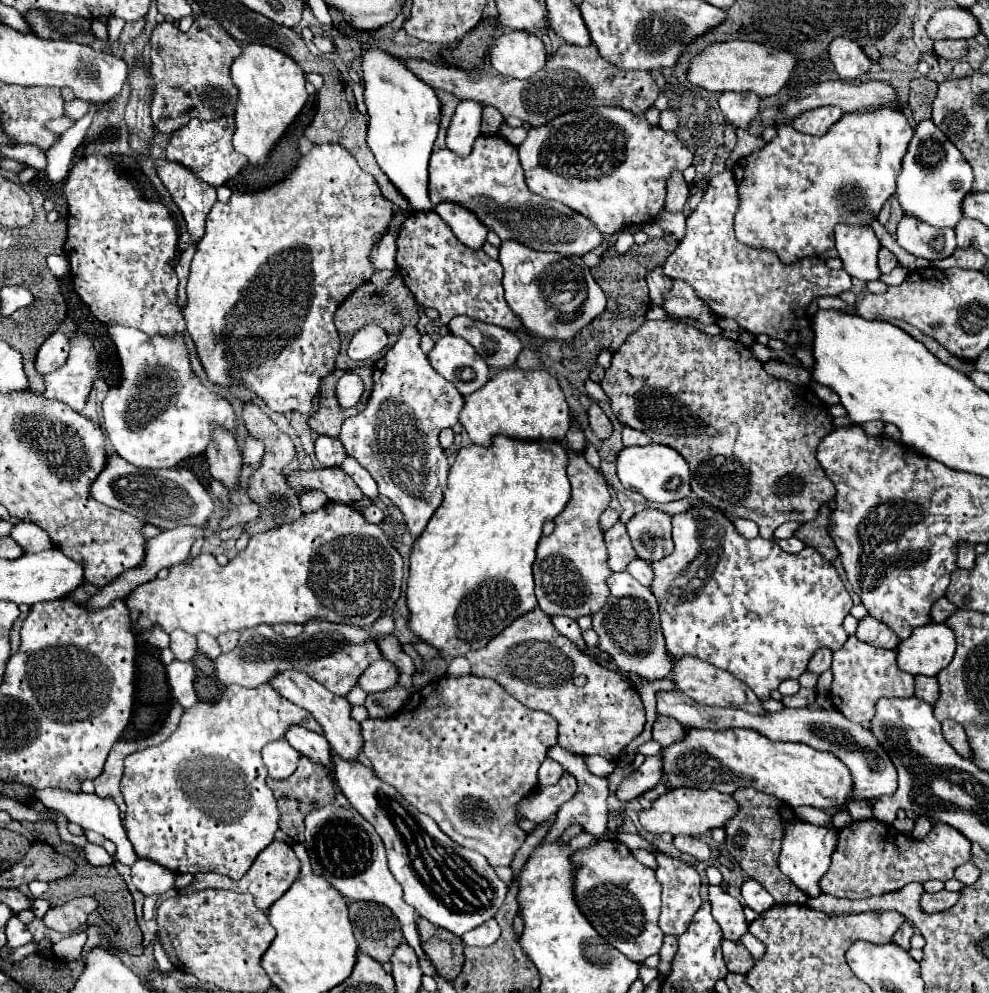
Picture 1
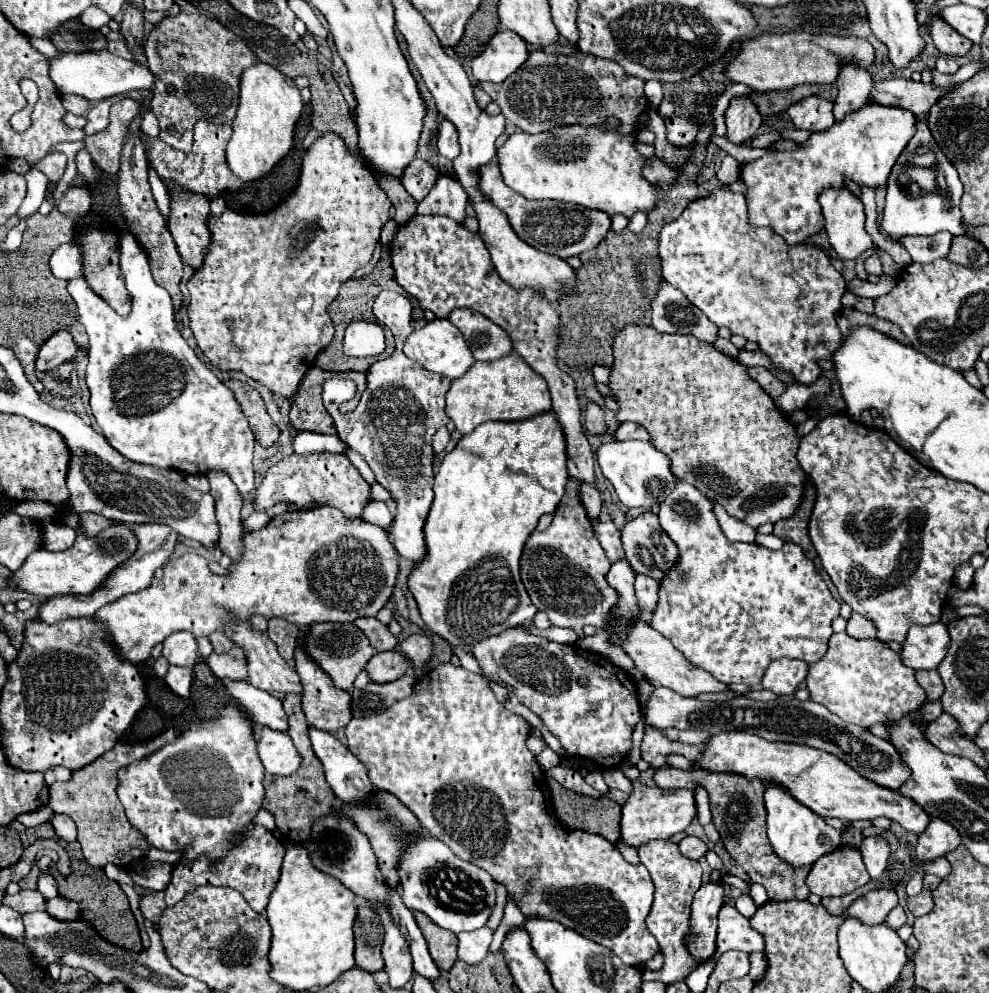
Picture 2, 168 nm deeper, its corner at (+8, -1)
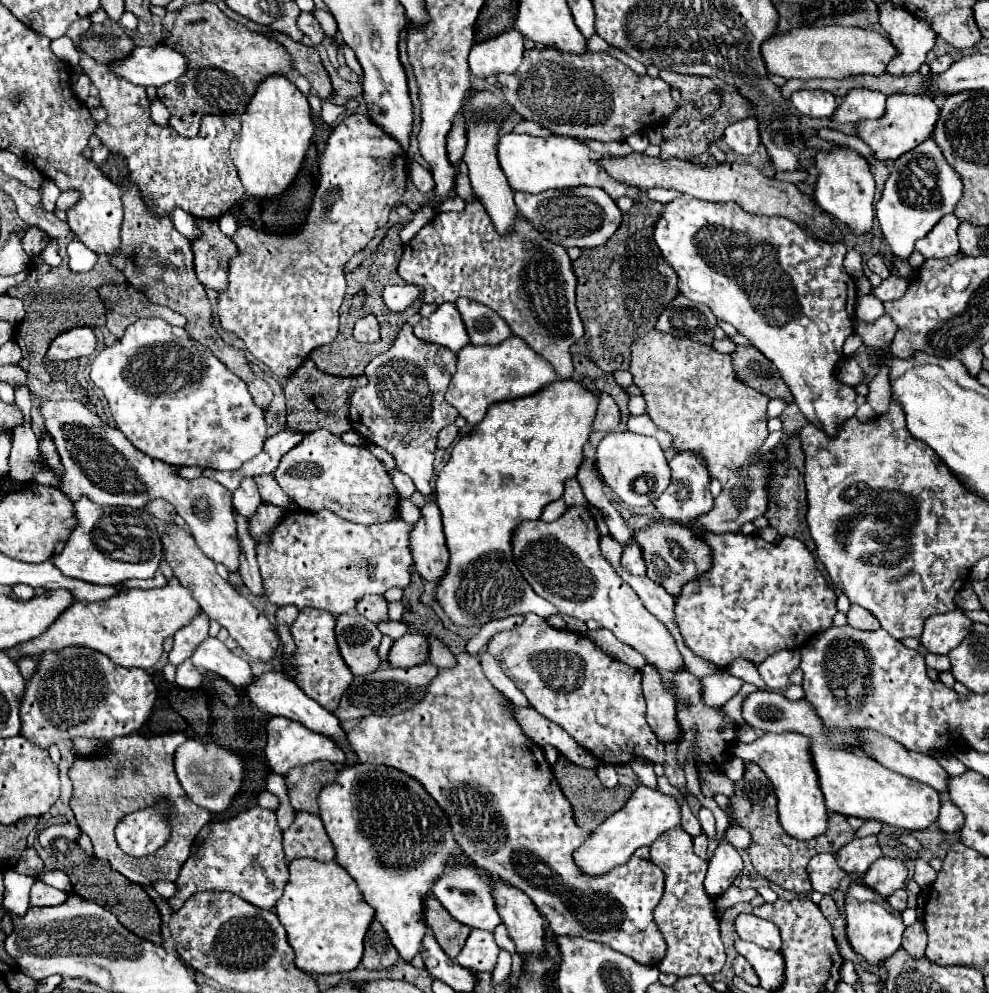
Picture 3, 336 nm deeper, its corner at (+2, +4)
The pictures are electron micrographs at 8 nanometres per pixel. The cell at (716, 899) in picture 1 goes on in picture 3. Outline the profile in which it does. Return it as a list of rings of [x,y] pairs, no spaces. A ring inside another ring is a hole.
[[[739,914],[735,918],[735,932],[741,940],[753,942],[761,948],[771,948],[771,950],[781,948],[781,938],[779,938],[777,926],[767,920],[761,920],[753,914]]]

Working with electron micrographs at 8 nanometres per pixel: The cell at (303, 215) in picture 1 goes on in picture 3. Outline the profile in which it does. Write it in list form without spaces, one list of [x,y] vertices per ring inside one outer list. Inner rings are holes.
[[[351,114],[335,126],[325,144],[325,152],[319,158],[319,186],[307,218],[297,230],[267,234],[247,224],[237,226],[231,240],[237,244],[239,254],[229,260],[229,286],[217,294],[219,324],[223,330],[241,338],[257,362],[267,364],[275,376],[283,380],[289,378],[317,346],[335,340],[339,330],[339,306],[345,296],[343,268],[371,242],[375,232],[387,224],[389,212],[407,188],[405,166],[407,156],[393,138],[379,130],[365,114]]]

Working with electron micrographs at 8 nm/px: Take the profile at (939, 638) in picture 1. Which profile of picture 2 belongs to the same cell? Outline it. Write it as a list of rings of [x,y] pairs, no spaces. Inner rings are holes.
[[[933,623],[933,625],[913,625],[903,641],[901,657],[907,667],[919,669],[937,669],[941,659],[947,655],[949,649],[949,633],[947,625]]]

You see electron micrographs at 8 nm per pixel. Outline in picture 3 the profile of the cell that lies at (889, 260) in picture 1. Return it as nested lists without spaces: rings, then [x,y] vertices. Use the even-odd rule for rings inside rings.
[[[881,254],[871,256],[871,258],[867,260],[867,266],[871,268],[871,272],[879,274],[881,278],[887,278],[887,276],[889,276],[889,268],[887,268],[887,264],[885,264],[885,260],[883,260],[883,256],[881,256]]]

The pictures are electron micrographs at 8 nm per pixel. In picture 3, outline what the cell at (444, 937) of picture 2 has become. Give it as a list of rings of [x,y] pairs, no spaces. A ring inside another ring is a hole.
[[[433,896],[425,898],[425,922],[433,930],[439,946],[443,948],[443,952],[449,958],[455,958],[461,952],[461,948],[471,932],[469,926],[451,918],[447,914],[447,910]]]

